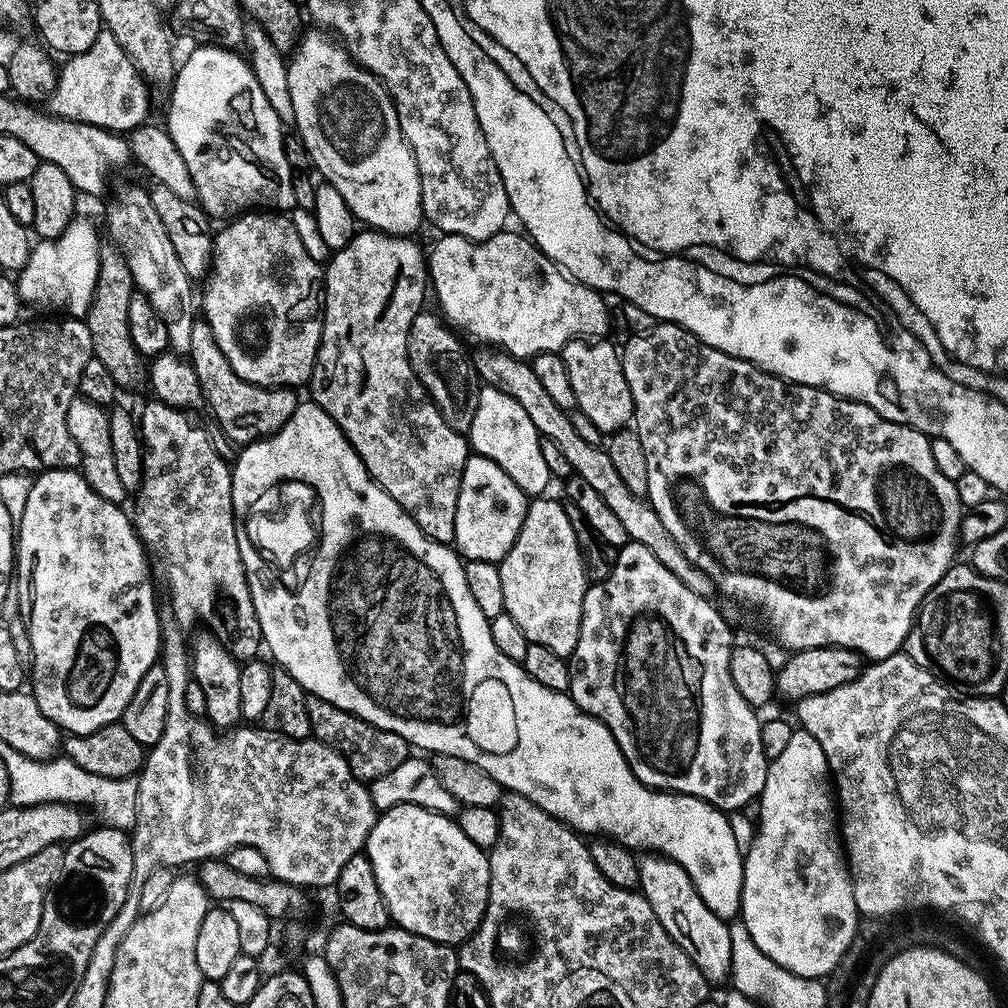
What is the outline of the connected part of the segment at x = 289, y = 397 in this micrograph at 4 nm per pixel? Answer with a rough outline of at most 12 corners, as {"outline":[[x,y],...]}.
{"outline":[[192,321],[194,374],[207,411],[236,446],[272,436],[294,414],[291,387],[251,384]]}

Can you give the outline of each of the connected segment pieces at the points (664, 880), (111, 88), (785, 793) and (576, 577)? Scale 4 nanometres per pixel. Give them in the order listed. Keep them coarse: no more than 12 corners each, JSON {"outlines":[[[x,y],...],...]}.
{"outlines":[[[641,855],[639,891],[709,985],[731,970],[730,930],[690,874]],[[112,32],[59,69],[51,115],[131,133],[149,85]],[[793,730],[768,765],[740,916],[824,978],[857,939],[828,759]],[[529,503],[498,567],[528,643],[568,658],[586,573],[568,508]]]}

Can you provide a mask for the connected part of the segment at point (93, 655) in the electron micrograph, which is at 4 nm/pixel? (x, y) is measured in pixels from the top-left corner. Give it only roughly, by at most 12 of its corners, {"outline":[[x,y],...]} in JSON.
{"outline":[[74,468],[14,536],[30,694],[68,734],[160,659],[133,521]]}

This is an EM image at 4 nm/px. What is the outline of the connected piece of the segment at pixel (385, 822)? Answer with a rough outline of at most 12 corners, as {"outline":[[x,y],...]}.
{"outline":[[385,808],[363,851],[391,923],[463,945],[488,852],[453,817]]}

